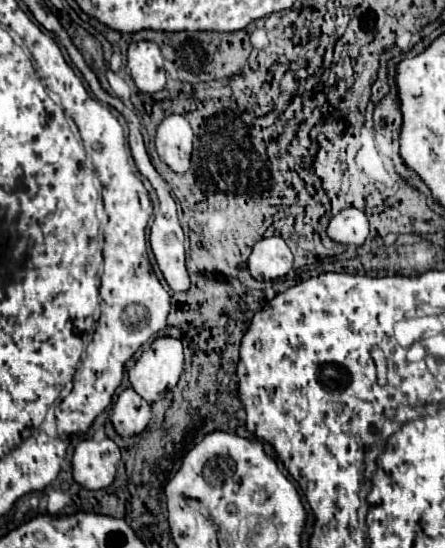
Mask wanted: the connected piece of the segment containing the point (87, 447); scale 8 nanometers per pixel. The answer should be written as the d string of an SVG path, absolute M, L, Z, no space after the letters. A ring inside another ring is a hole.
M104 438L100 442L82 440L72 456L72 476L88 490L100 490L112 484L120 460L118 446Z

